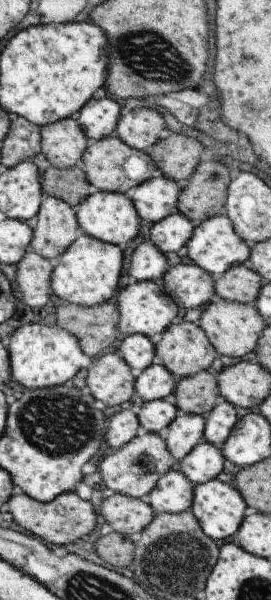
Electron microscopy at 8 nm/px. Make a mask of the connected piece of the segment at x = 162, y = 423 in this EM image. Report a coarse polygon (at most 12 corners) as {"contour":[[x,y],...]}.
{"contour":[[170,398],[145,401],[141,431],[163,433],[179,414]]}

